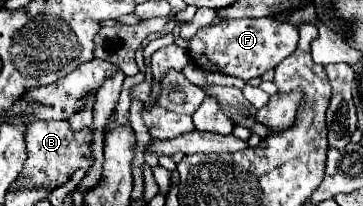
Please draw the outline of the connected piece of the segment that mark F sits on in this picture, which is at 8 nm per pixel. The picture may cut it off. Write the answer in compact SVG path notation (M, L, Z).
M272 16L268 18L238 18L238 20L222 20L220 24L212 24L200 28L188 40L188 56L190 60L208 72L222 72L242 80L258 78L266 70L280 64L286 56L290 56L298 46L298 28L286 22L278 22Z

